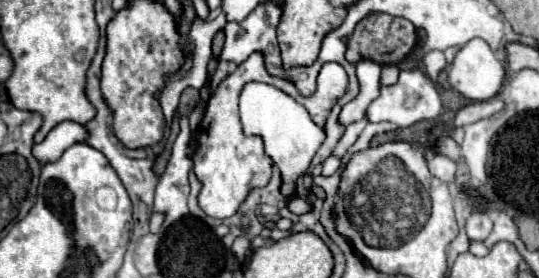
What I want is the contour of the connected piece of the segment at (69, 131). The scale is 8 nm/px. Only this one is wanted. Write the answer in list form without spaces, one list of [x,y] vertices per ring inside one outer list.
[[[62,121],[58,127],[54,127],[48,137],[42,143],[34,145],[34,157],[44,165],[48,161],[58,159],[66,147],[74,145],[76,141],[84,141],[88,139],[88,129],[76,121]]]

